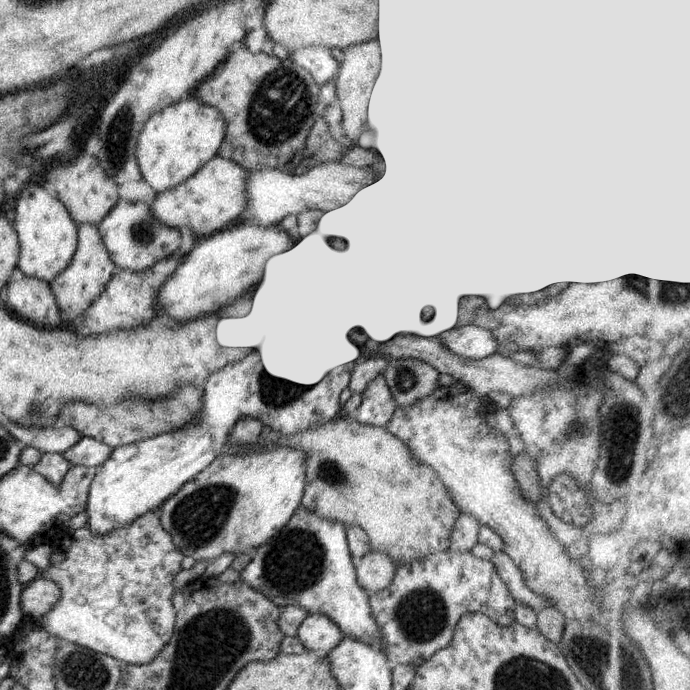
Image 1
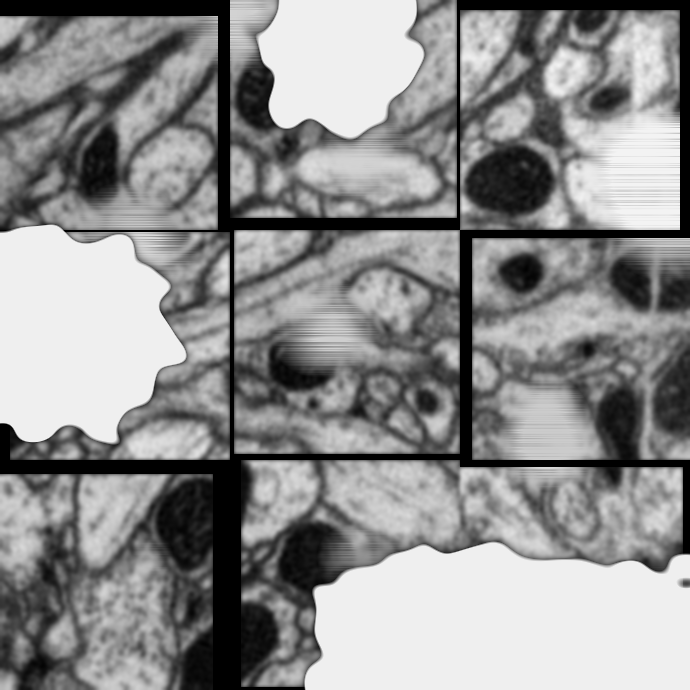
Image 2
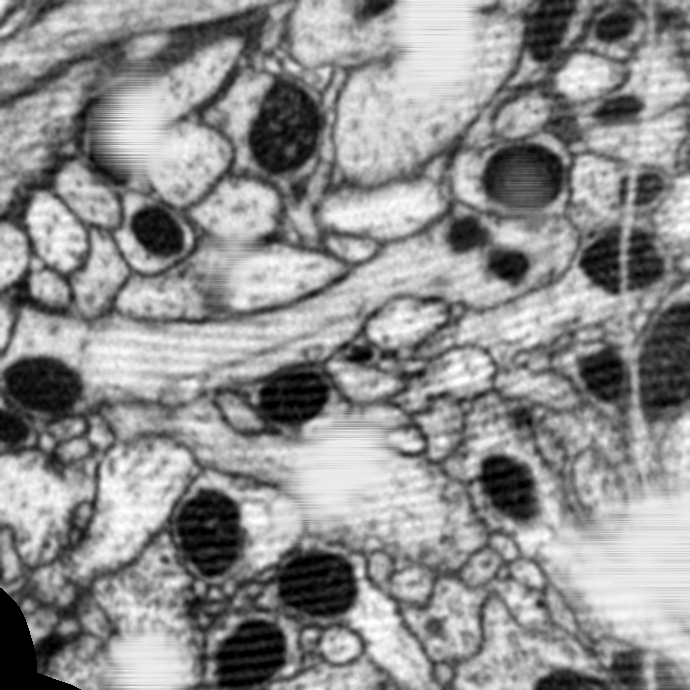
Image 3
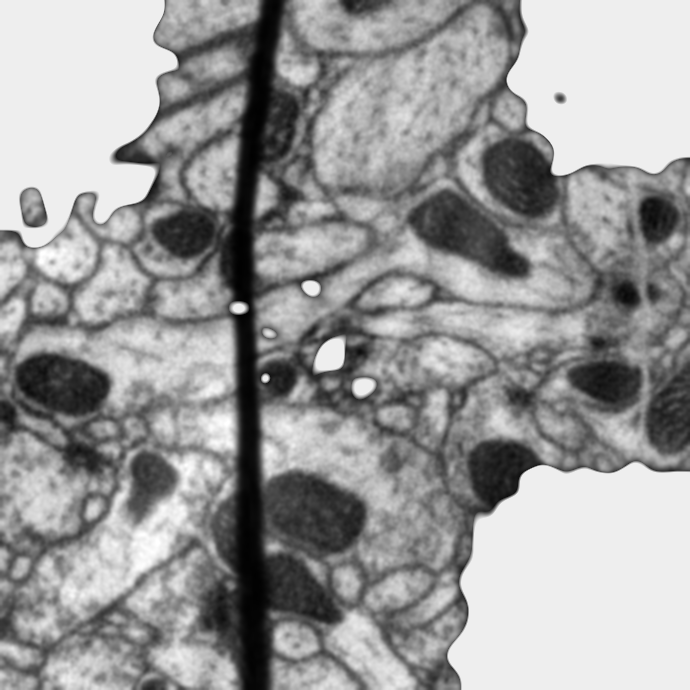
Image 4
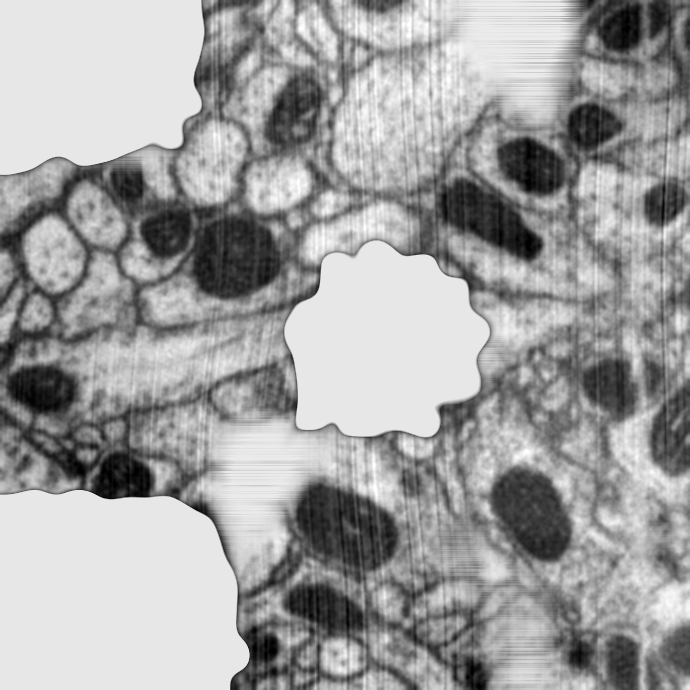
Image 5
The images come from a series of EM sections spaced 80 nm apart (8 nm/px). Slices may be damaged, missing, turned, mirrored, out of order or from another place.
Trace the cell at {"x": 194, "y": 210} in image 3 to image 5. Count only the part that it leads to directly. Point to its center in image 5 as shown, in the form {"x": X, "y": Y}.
{"x": 272, "y": 187}

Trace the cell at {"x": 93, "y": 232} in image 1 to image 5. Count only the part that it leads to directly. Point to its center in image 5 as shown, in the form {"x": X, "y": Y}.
{"x": 106, "y": 298}

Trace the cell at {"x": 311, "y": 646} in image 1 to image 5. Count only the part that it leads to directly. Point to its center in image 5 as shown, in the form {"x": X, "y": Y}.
{"x": 341, "y": 657}

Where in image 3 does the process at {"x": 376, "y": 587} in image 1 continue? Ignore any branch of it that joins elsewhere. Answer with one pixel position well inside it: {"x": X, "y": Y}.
{"x": 412, "y": 585}

